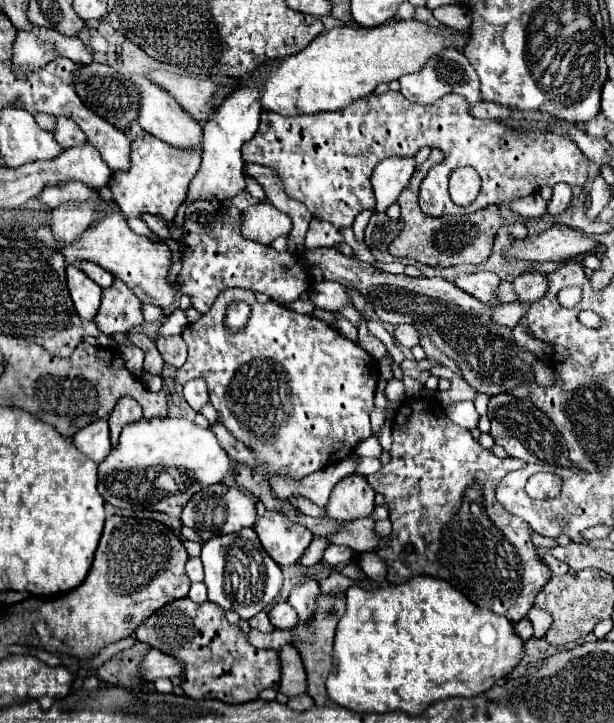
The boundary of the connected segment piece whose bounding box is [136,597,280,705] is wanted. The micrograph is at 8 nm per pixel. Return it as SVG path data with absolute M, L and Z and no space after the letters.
M188 597L170 601L138 625L136 639L182 663L180 687L192 699L220 699L234 705L246 703L256 699L266 687L276 689L280 681L278 653L252 647L240 627L226 621L222 607L210 601L200 605Z

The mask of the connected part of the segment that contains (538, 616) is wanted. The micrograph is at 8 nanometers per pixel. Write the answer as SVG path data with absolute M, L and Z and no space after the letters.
M532 607L532 609L528 611L528 619L530 619L532 625L534 625L534 639L542 639L544 633L548 631L550 623L552 623L552 617L550 617L546 611Z

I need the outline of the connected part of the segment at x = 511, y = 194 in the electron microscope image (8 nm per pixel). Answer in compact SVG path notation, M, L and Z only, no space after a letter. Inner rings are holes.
M386 91L382 95L370 93L368 97L360 97L350 103L342 111L320 111L310 115L296 115L296 117L282 117L278 113L262 113L258 133L242 147L242 159L246 163L260 163L278 171L284 181L286 193L302 201L310 213L318 219L330 221L334 227L344 229L350 227L354 217L364 211L372 209L374 191L370 187L370 175L378 161L391 156L415 156L421 147L437 148L444 155L444 163L434 165L428 175L422 179L419 188L418 203L422 213L428 217L442 217L442 215L464 215L474 213L490 203L502 203L518 197L526 197L538 191L542 185L556 185L560 181L568 185L584 185L588 177L588 159L576 147L574 141L558 135L558 133L540 133L540 131L514 131L500 121L486 121L476 119L468 113L468 101L462 95L444 95L438 103L432 105L418 105L410 103L398 91ZM456 167L474 167L482 177L480 197L476 197L470 205L460 207L452 203L448 195L448 177L450 171Z

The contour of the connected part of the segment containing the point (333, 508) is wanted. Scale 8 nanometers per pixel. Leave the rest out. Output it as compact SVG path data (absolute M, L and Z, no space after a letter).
M348 475L336 483L326 513L330 519L354 521L370 517L374 511L374 489L362 475Z

